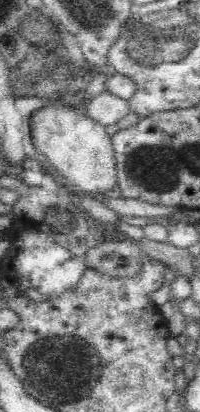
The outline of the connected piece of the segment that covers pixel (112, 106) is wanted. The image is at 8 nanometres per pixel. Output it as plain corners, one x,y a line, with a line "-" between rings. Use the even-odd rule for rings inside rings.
107,90
90,98
84,106
89,110
90,117
104,127
116,124
131,111
127,100
115,96

